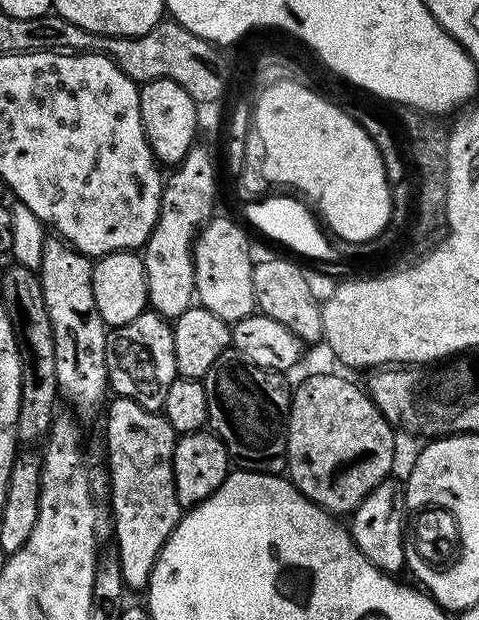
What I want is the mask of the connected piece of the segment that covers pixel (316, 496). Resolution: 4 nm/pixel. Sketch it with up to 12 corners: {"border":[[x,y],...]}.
{"border":[[318,373],[292,393],[288,480],[353,514],[394,465],[365,388]]}

